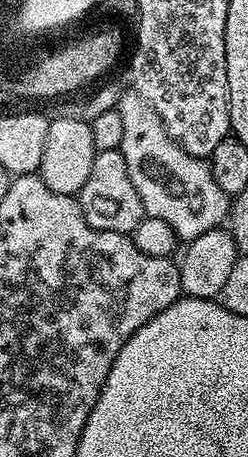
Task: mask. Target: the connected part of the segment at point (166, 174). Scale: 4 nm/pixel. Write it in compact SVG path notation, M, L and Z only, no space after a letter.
M124 91L120 95L118 106L122 115L122 143L119 150L126 159L126 167L130 171L130 179L134 179L134 187L142 199L142 207L147 216L154 219L163 219L174 227L177 238L187 243L198 239L198 235L206 235L206 231L219 229L225 224L230 212L230 197L214 183L212 166L207 160L192 157L182 146L172 139L164 129L164 124L159 115L134 91Z

